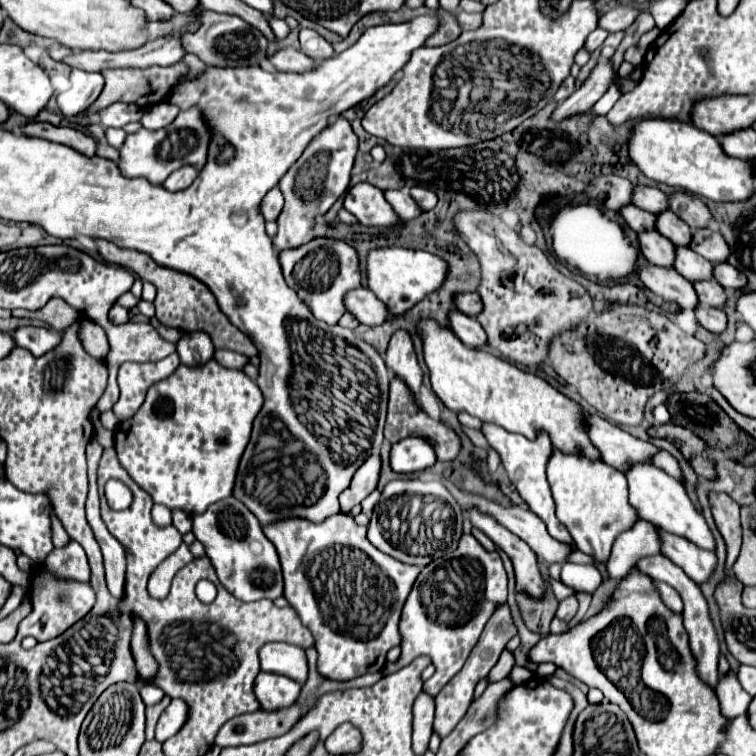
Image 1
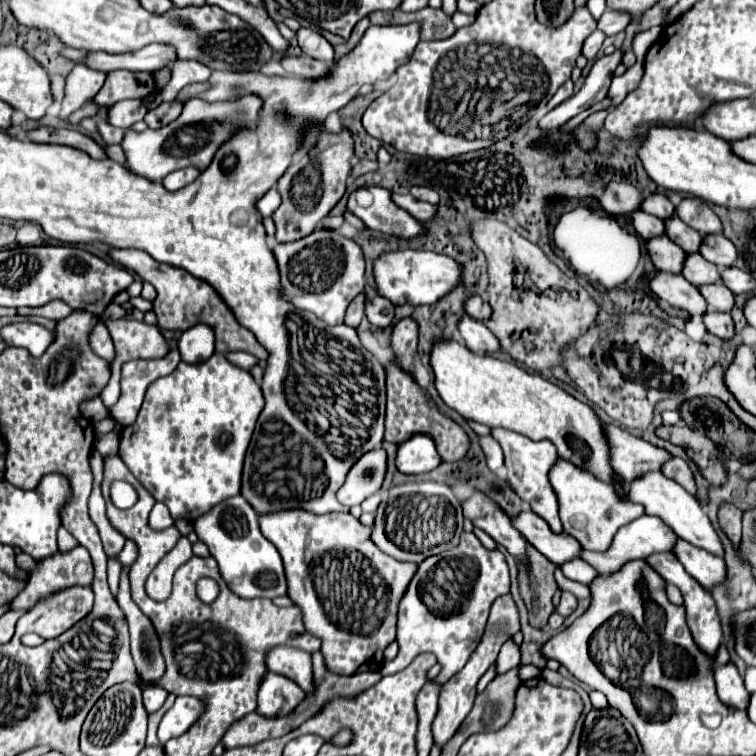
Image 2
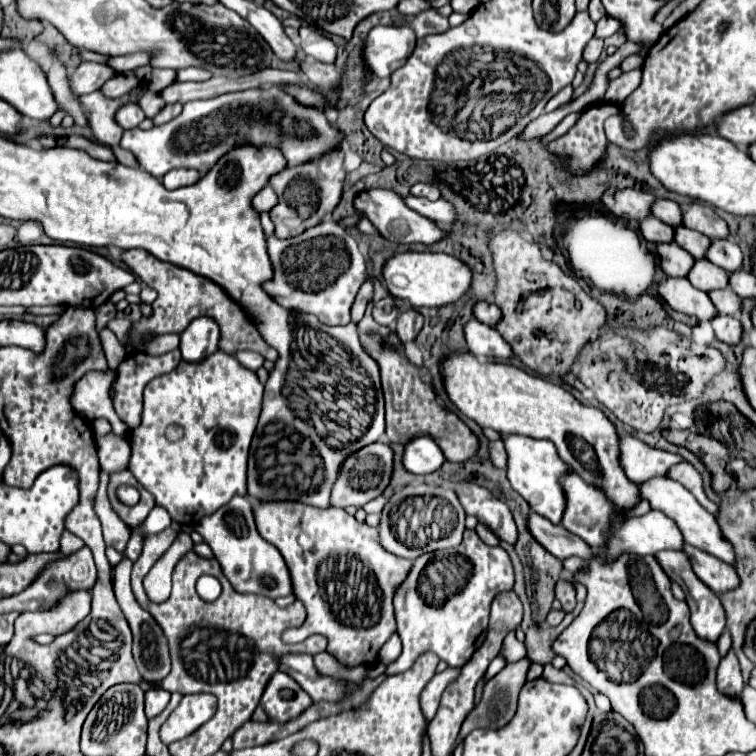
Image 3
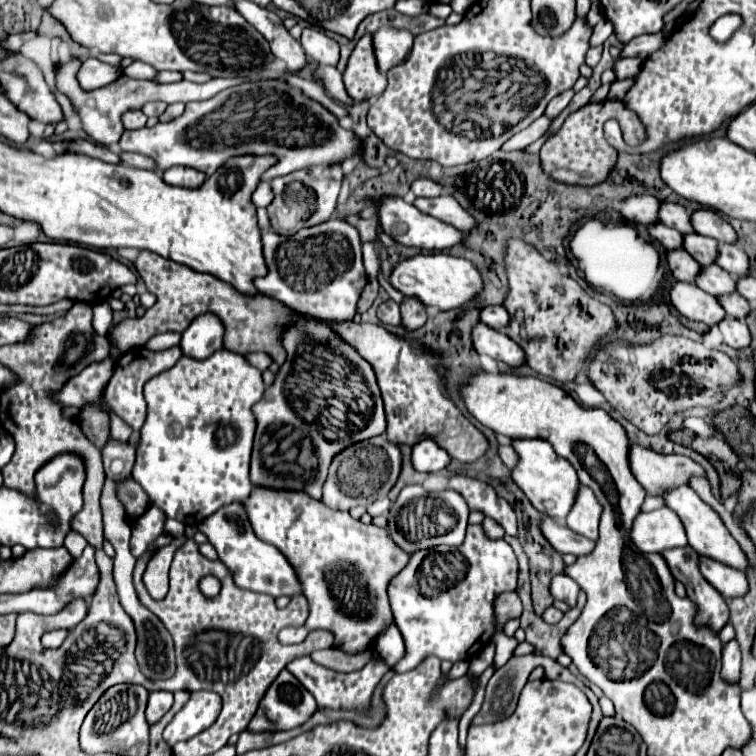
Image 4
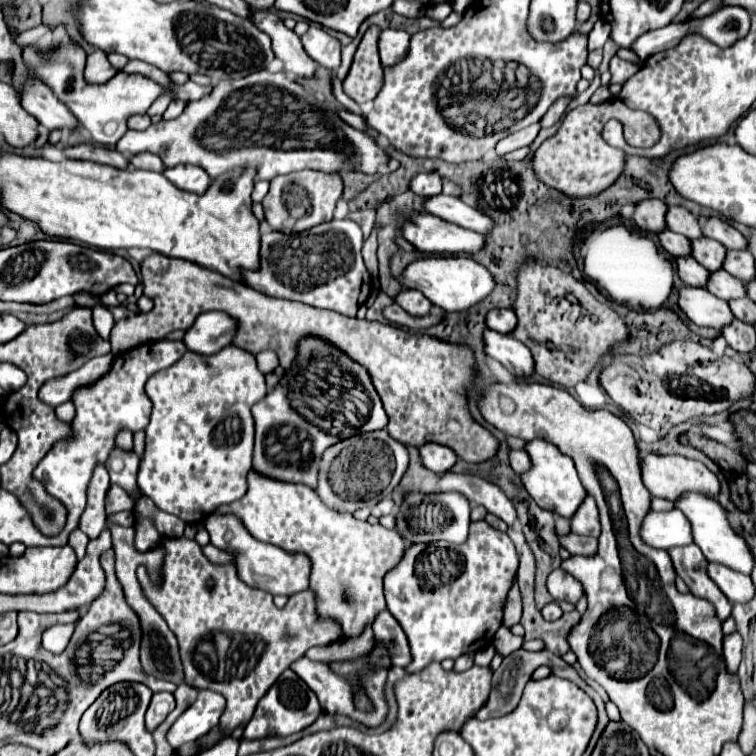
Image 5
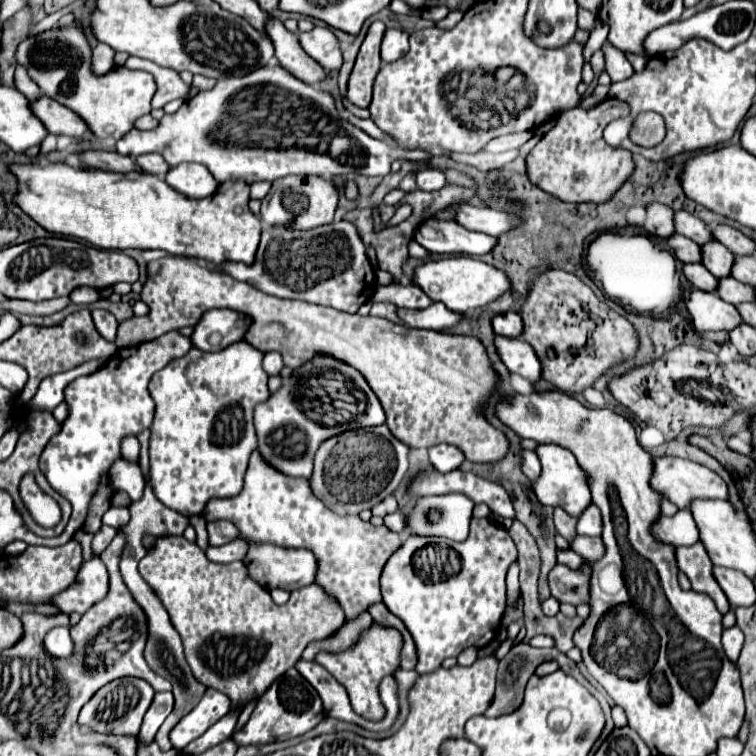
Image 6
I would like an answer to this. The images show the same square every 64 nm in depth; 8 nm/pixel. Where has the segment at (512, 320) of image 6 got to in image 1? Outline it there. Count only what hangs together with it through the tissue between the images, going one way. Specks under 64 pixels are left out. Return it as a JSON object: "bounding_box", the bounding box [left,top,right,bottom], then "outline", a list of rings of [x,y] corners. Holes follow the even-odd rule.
{"bounding_box":[454,292,482,316],"outline":[[[474,292],[474,294],[460,294],[454,298],[456,302],[456,308],[468,316],[478,316],[478,312],[482,312],[482,300],[480,296]]]}

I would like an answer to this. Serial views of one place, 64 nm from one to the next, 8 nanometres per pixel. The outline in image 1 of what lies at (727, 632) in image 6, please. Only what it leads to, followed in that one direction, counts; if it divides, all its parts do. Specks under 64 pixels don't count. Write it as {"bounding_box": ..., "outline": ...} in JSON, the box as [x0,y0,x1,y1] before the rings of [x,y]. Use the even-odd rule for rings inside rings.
{"bounding_box":[716,670,750,718],"outline":[[[728,670],[726,674],[720,676],[718,686],[716,686],[716,694],[720,700],[720,708],[722,714],[726,718],[734,718],[740,714],[746,714],[748,704],[750,704],[750,696],[746,694],[746,690],[738,684],[738,676],[734,670]]]}

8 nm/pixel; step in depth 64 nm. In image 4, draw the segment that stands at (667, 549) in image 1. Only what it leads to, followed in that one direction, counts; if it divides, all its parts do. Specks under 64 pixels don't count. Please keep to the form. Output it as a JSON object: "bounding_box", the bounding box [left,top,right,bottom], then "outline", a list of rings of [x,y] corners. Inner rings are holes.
{"bounding_box":[700,556,748,598],"outline":[[[702,556],[700,558],[700,572],[724,598],[744,596],[748,592],[746,574],[736,568],[726,566],[722,562],[716,562],[716,560]]]}

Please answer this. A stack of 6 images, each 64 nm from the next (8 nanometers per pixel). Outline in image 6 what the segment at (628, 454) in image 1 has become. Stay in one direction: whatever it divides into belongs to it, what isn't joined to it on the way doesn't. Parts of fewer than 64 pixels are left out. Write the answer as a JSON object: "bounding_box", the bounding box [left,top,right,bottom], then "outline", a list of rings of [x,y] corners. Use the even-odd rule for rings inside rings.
{"bounding_box":[652,456,728,510],"outline":[[[672,456],[654,458],[652,488],[662,492],[680,510],[690,508],[690,502],[698,500],[698,498],[704,498],[704,500],[710,500],[710,498],[728,500],[728,486],[726,486],[726,482],[716,472],[708,470],[702,464],[696,464],[696,462],[690,462],[690,460],[684,460],[684,458],[672,458]]]}

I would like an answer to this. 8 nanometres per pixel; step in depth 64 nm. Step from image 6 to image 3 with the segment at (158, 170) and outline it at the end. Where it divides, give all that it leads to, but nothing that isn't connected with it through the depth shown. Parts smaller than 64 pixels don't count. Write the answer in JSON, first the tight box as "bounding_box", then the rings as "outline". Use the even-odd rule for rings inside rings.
{"bounding_box":[112,146,138,166],"outline":[[[114,146],[112,150],[114,150],[116,160],[118,160],[120,164],[124,164],[124,166],[138,166],[138,160],[136,160],[128,150],[124,150],[124,148],[120,148],[120,146]]]}

